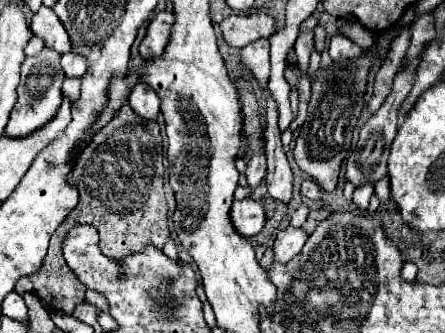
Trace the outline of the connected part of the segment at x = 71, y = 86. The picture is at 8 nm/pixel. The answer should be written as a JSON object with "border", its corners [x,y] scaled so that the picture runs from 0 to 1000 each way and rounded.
{"border":[[[146,234],[146,246],[142,246],[142,282],[155,288],[160,306],[169,306],[178,294],[178,252],[182,252],[182,240],[173,240],[173,234],[169,240]]]}

